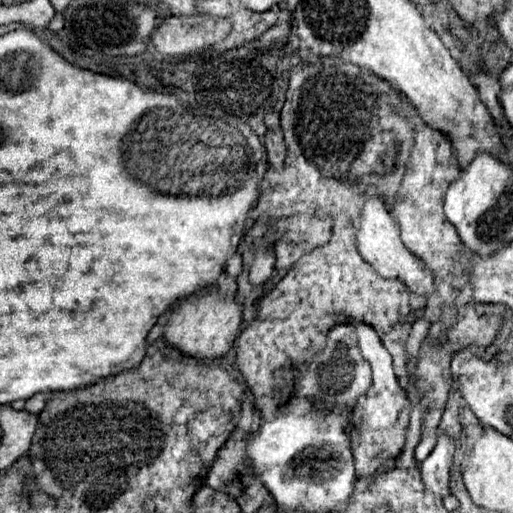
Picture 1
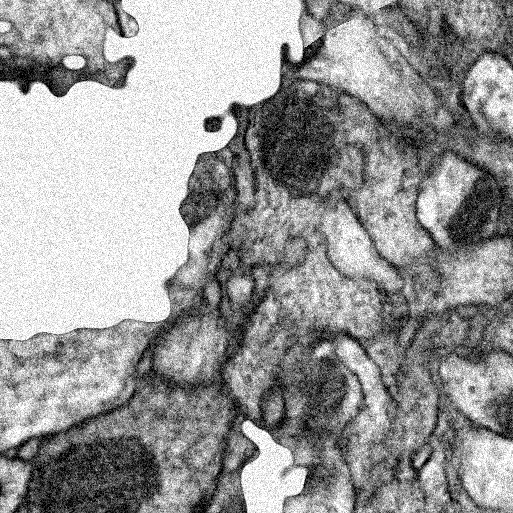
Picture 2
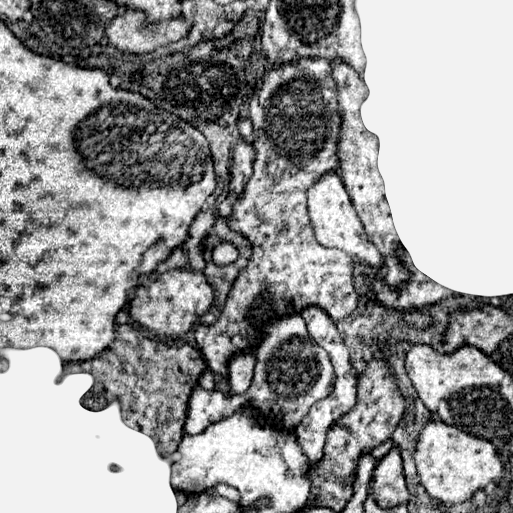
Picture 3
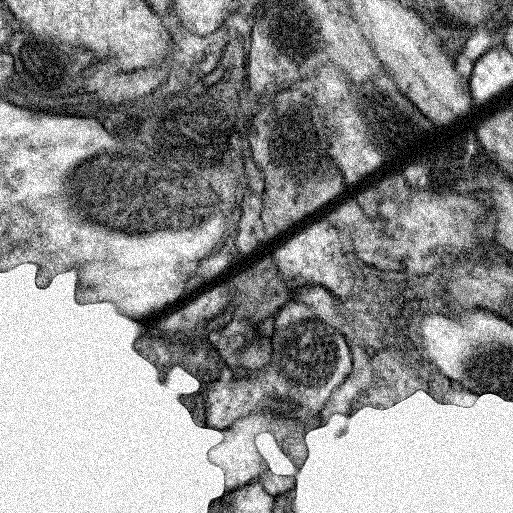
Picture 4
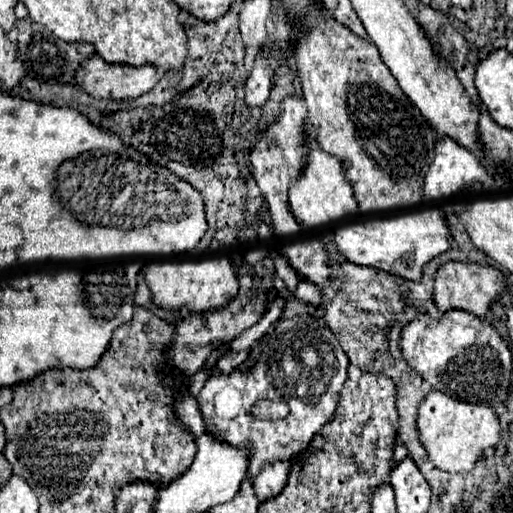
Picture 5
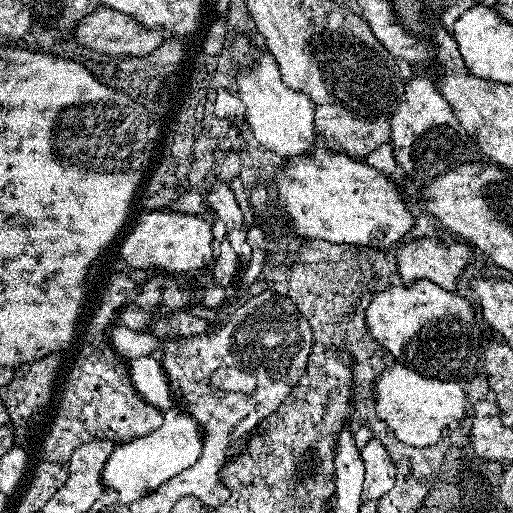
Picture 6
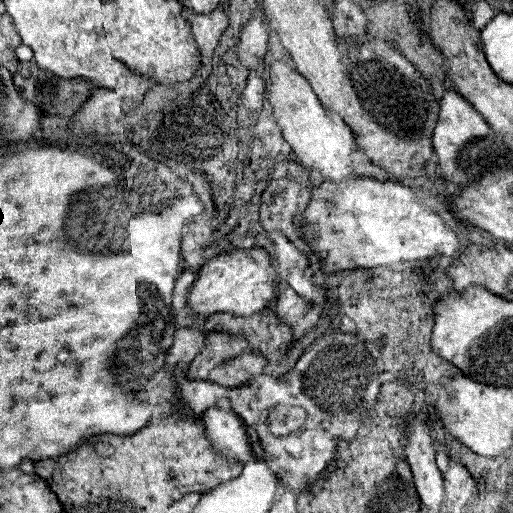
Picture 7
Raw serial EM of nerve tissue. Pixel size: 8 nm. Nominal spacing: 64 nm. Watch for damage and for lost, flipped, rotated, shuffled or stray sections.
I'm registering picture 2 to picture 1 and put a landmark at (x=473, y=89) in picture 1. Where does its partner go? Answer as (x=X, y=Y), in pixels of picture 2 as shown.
(x=434, y=93)

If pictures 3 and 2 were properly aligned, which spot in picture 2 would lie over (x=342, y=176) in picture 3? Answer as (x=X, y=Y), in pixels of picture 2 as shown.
(x=345, y=195)

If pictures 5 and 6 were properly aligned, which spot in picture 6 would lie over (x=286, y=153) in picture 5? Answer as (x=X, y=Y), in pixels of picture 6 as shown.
(x=251, y=92)

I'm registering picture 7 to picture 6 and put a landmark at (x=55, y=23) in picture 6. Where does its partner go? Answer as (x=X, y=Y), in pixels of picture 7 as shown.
(x=60, y=112)

